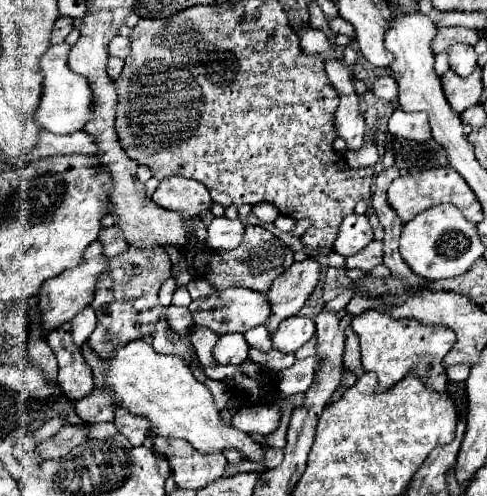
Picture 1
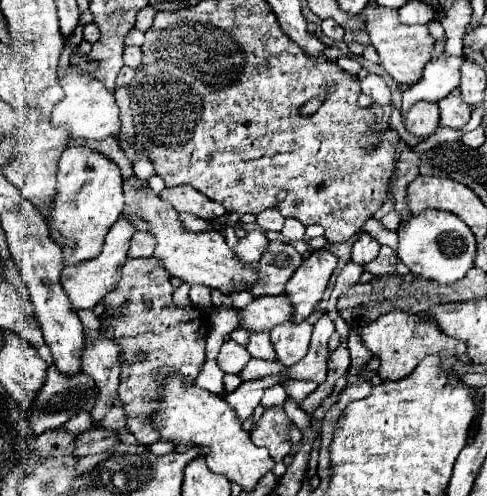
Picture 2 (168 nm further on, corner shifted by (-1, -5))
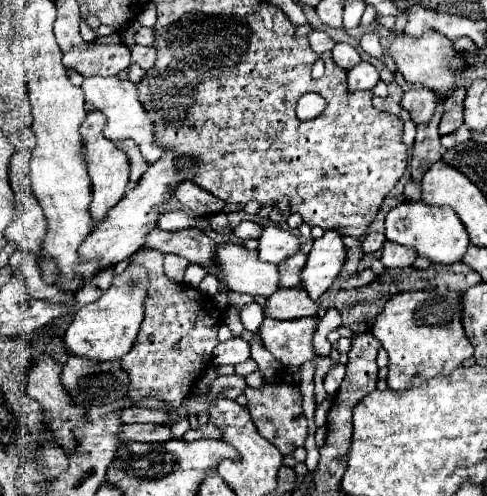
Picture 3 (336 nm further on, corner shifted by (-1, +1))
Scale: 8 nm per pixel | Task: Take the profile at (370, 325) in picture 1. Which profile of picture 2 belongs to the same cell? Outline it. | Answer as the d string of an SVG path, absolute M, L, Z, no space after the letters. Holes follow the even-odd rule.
M402 310L388 312L388 314L380 316L378 320L362 326L360 340L372 352L372 356L376 356L380 360L378 376L382 380L392 380L392 382L406 378L418 366L418 362L428 354L432 354L432 356L466 354L466 344L462 344L462 340L454 340L454 338L446 336L444 332L440 332L438 326L434 326L426 320L420 320L418 316L410 316Z

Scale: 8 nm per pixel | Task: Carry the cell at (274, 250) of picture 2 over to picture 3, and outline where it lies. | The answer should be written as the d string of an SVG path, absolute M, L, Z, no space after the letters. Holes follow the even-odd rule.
M298 252L296 256L284 260L278 268L280 268L280 286L284 288L294 288L294 286L300 286L300 272L302 272L302 266L306 266L306 254L304 252Z

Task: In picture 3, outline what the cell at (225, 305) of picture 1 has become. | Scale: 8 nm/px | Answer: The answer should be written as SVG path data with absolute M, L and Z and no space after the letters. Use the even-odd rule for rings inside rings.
M280 288L274 292L264 308L266 316L280 320L296 320L296 318L314 318L318 316L318 302L314 302L306 290L300 288Z

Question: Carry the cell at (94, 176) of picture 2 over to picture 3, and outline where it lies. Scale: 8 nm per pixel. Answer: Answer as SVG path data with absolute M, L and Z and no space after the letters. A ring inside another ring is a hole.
M90 112L82 124L82 136L86 140L84 144L84 154L86 154L86 164L88 164L88 176L92 180L92 204L90 204L90 214L94 218L94 226L98 226L100 220L106 218L108 210L118 204L124 196L128 176L130 176L130 162L126 152L122 152L112 140L108 140L102 132L106 128L106 118L98 112Z

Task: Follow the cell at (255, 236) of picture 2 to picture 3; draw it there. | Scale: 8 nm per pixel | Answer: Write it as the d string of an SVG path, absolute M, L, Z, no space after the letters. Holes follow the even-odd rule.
M266 226L258 242L258 256L272 264L280 264L300 252L300 238L288 230L282 230L280 226Z

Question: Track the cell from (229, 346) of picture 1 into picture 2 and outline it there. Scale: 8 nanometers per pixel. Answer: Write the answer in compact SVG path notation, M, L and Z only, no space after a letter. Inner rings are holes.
M226 340L220 348L220 354L218 354L218 366L226 372L226 374L240 374L240 370L248 364L252 356L248 354L248 350L244 346L240 346L238 342L234 340Z

